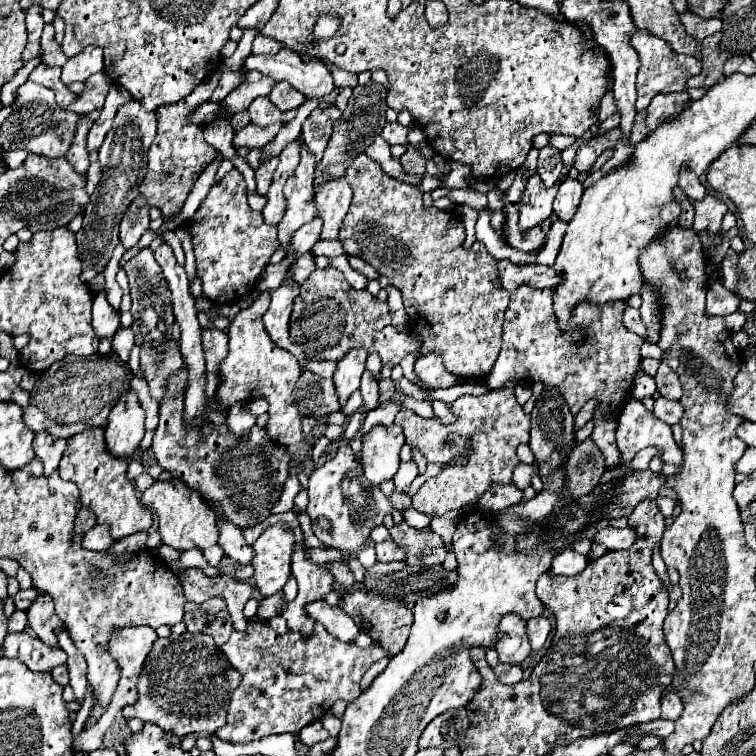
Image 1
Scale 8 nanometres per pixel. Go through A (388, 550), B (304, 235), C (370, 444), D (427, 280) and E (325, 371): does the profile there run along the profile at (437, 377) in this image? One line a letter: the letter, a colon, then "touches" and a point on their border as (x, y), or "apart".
A: apart
B: apart
C: apart
D: touches (442, 363)
E: apart

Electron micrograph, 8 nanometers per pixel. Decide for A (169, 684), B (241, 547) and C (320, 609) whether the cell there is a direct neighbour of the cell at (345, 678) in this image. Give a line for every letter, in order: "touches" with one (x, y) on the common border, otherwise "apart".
A: touches (234, 688)
B: apart
C: touches (333, 635)

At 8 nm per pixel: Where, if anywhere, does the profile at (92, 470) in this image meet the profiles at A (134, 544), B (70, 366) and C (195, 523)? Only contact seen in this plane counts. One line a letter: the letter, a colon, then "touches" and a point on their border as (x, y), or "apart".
A: touches (131, 534)
B: touches (84, 428)
C: touches (145, 505)

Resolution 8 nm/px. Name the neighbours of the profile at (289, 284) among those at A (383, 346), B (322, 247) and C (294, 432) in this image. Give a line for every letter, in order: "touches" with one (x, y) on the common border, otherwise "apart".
A: touches (289, 318)
B: apart
C: touches (268, 333)

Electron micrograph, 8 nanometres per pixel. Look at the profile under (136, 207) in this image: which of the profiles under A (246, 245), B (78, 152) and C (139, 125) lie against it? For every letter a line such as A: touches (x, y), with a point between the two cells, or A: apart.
A: apart
B: apart
C: touches (122, 217)

